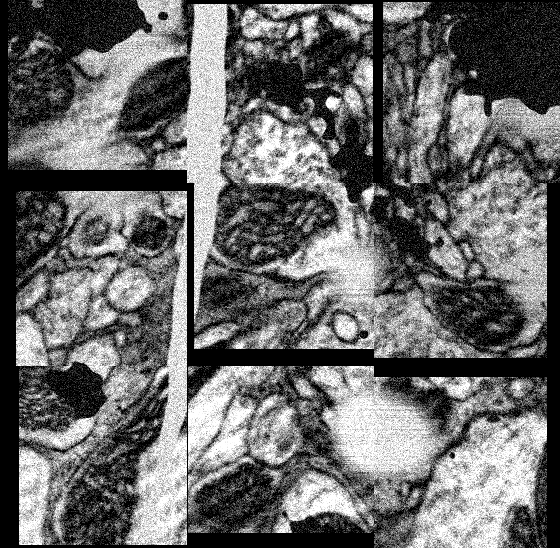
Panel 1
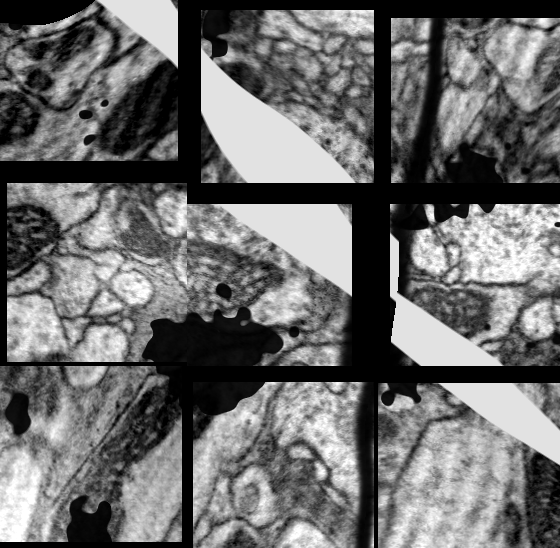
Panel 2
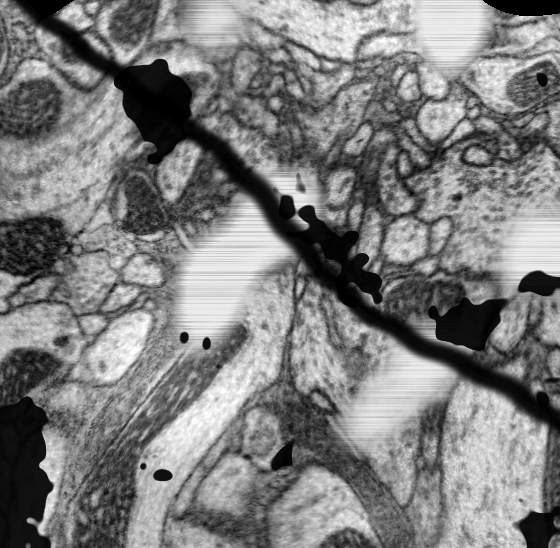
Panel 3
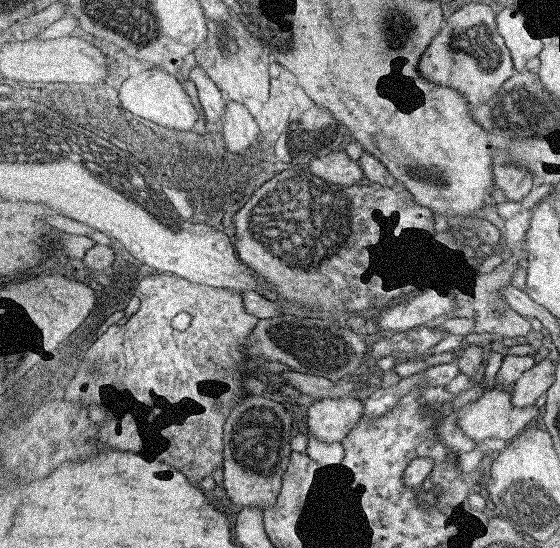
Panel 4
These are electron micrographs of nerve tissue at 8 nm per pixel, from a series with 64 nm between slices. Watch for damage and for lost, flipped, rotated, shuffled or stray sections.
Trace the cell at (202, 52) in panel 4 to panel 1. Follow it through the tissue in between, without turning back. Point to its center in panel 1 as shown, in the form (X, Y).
(63, 315)

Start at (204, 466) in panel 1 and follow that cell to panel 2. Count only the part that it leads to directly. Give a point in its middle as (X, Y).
(222, 507)

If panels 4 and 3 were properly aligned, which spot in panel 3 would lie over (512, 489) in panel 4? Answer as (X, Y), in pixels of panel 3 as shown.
(515, 95)

